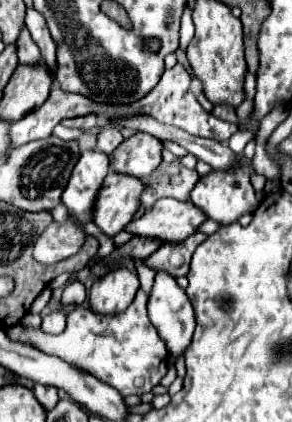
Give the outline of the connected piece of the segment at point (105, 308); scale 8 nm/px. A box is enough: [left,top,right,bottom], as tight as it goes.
[89,269,139,315]

